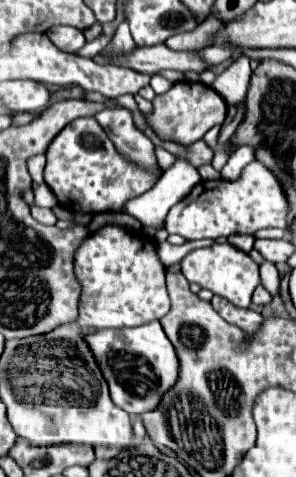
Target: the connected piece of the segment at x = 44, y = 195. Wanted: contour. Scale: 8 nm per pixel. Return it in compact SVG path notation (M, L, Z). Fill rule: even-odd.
M38 185L34 189L34 205L36 207L54 207L54 205L58 205L58 201L56 201L56 197L54 197L54 193L48 185Z

